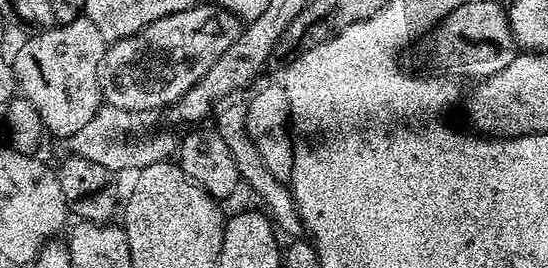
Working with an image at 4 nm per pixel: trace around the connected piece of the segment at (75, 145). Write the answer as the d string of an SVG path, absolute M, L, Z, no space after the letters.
M102 106L99 112L77 133L69 136L70 154L88 158L108 168L112 173L118 171L138 172L140 167L170 160L177 151L176 136L167 131L143 131L151 123L152 116L142 111L126 111L116 107Z

